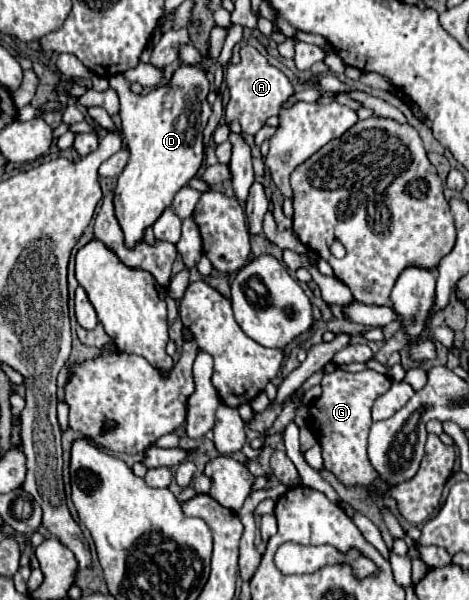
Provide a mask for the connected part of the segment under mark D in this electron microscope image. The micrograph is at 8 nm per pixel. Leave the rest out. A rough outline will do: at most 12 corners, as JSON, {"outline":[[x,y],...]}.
{"outline":[[199,63],[121,101],[127,247],[203,165],[211,85]]}

